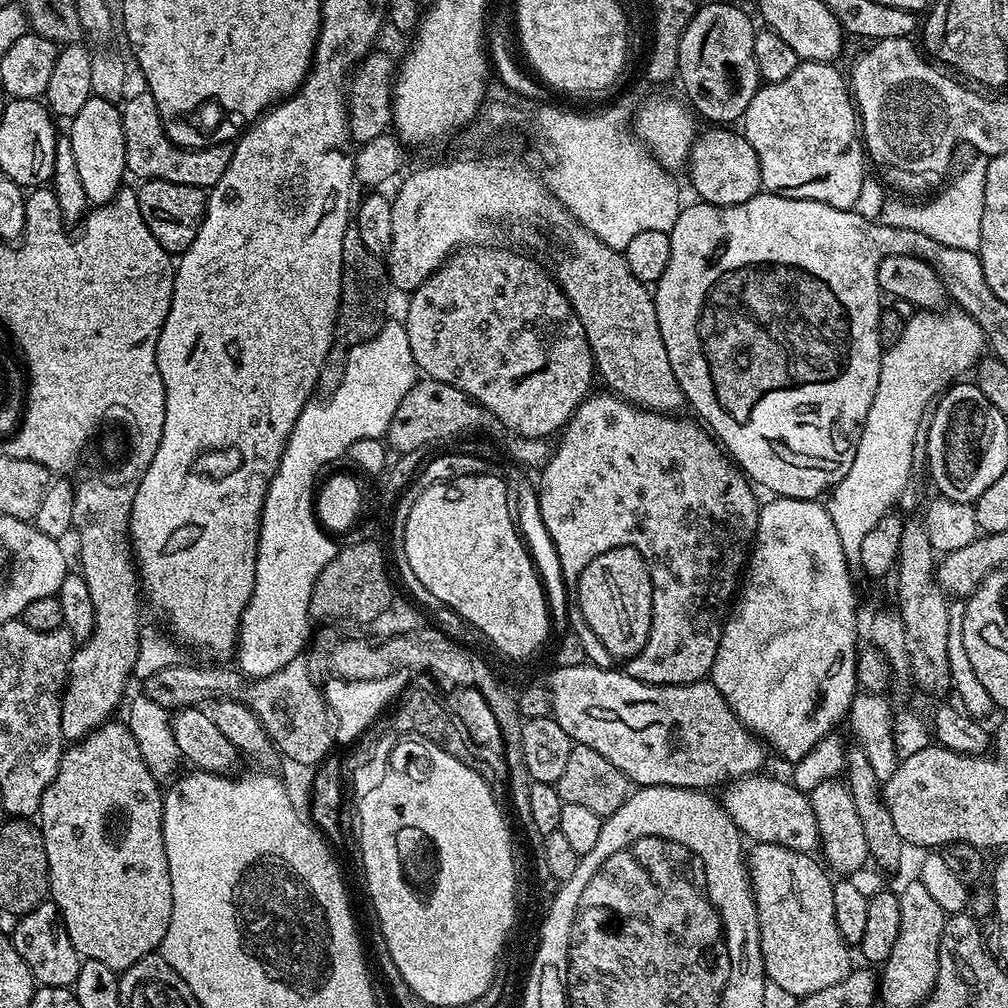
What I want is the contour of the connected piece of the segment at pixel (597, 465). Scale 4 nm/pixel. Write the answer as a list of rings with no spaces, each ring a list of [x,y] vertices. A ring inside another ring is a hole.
[[[607,391],[589,395],[576,408],[568,423],[564,425],[551,449],[548,461],[538,472],[538,491],[542,522],[546,522],[546,530],[550,534],[550,542],[554,542],[554,550],[558,554],[558,562],[562,566],[564,583],[575,585],[588,562],[594,561],[604,551],[615,547],[633,547],[641,552],[649,566],[650,578],[653,580],[653,618],[652,629],[645,648],[638,655],[627,661],[626,671],[635,680],[647,684],[693,684],[695,680],[705,679],[711,673],[712,663],[718,650],[720,635],[724,622],[730,612],[730,605],[738,592],[738,581],[746,568],[750,555],[750,545],[756,539],[756,527],[760,517],[761,501],[756,500],[757,489],[751,480],[736,467],[731,456],[724,451],[715,436],[703,423],[695,419],[683,420],[683,415],[667,412],[651,412],[649,408],[637,408],[628,400]]]

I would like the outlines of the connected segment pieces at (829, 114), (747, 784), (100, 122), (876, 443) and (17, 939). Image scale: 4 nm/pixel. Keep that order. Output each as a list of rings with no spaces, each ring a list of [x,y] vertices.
[[[805,60],[783,80],[757,88],[750,98],[742,117],[742,135],[758,154],[763,191],[855,209],[866,175],[866,152],[858,135],[858,109],[849,81],[836,67]]]
[[[764,775],[743,776],[723,789],[722,803],[726,814],[730,814],[734,826],[738,826],[749,841],[786,846],[795,852],[815,853],[820,842],[820,831],[807,795],[791,782],[784,781],[783,784],[772,776]]]
[[[93,95],[86,102],[86,106],[82,106],[82,110],[78,110],[78,114],[71,117],[72,129],[67,129],[66,132],[74,146],[74,158],[78,165],[78,175],[82,178],[82,186],[86,190],[86,198],[96,206],[110,203],[122,187],[120,179],[126,176],[126,142],[122,134],[120,113],[121,109],[115,103]]]
[[[916,310],[910,319],[904,321],[902,338],[898,338],[894,346],[883,349],[878,390],[874,390],[874,402],[870,402],[870,414],[866,414],[862,438],[854,454],[854,466],[850,474],[846,474],[846,478],[836,484],[826,500],[830,518],[834,518],[834,530],[838,530],[838,538],[842,538],[842,546],[846,550],[859,550],[866,534],[870,534],[880,519],[895,509],[892,507],[896,499],[903,494],[908,484],[908,475],[912,472],[912,455],[916,452],[916,435],[919,432],[921,435],[930,405],[945,389],[957,383],[963,377],[960,376],[963,372],[971,373],[985,355],[984,331],[978,322],[974,322],[974,318],[959,310],[952,310],[952,313],[940,311],[944,310]]]
[[[45,902],[19,917],[15,924],[16,929],[11,929],[10,932],[12,945],[14,950],[18,950],[18,954],[22,954],[22,962],[30,966],[32,979],[37,985],[45,988],[50,986],[67,988],[75,985],[82,958],[74,950],[70,942],[70,934],[64,929],[64,921],[60,919],[60,907]]]

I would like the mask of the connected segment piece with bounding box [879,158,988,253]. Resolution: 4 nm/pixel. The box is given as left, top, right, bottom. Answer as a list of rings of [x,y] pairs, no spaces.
[[[976,158],[968,164],[965,172],[960,172],[933,200],[925,204],[907,204],[904,200],[885,199],[879,223],[891,228],[914,230],[934,238],[942,246],[954,246],[958,250],[979,253],[982,238],[982,210],[986,198],[986,166],[988,160]]]

